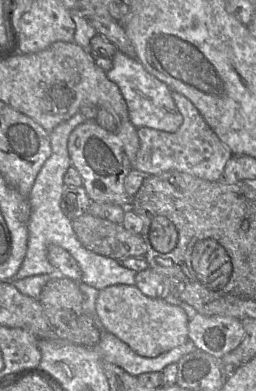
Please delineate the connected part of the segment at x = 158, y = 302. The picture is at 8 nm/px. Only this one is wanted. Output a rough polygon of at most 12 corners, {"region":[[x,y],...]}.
{"region":[[136,285],[99,290],[99,326],[138,355],[188,340],[186,312]]}

